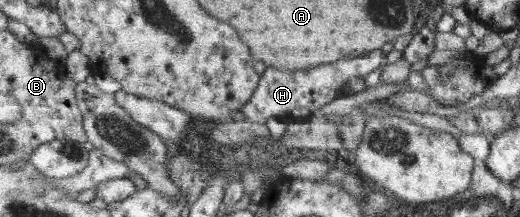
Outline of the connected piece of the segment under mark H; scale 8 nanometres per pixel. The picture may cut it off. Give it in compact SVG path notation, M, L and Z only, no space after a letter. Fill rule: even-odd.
M375 50L366 55L358 57L354 61L336 61L336 67L332 65L320 65L314 69L302 71L280 71L280 69L268 69L262 74L261 85L254 93L253 99L243 108L243 113L248 121L266 123L270 117L283 119L285 121L306 120L317 115L324 105L332 103L336 93L341 90L342 81L366 77L368 73L376 71L384 65L385 56L381 50ZM304 83L304 85L302 85Z

